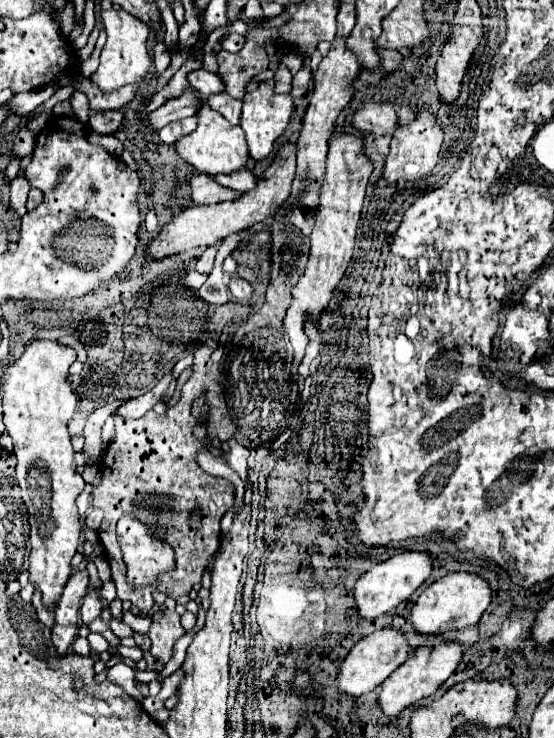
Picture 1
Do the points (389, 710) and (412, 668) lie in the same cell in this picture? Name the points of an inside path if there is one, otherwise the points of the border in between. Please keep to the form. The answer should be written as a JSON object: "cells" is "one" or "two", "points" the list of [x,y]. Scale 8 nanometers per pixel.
{"cells":"one","points":[[399,700]]}

